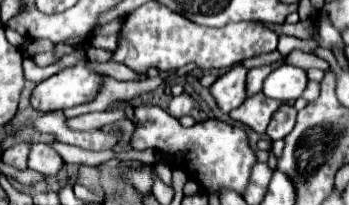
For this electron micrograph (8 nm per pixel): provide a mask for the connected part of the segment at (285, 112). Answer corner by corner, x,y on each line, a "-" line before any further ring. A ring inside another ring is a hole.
282,104
274,112
274,116
272,116
272,120
270,120
268,128
266,128
266,134
270,136
270,140
284,138
294,128
294,122
296,122
296,108
290,106
290,104

